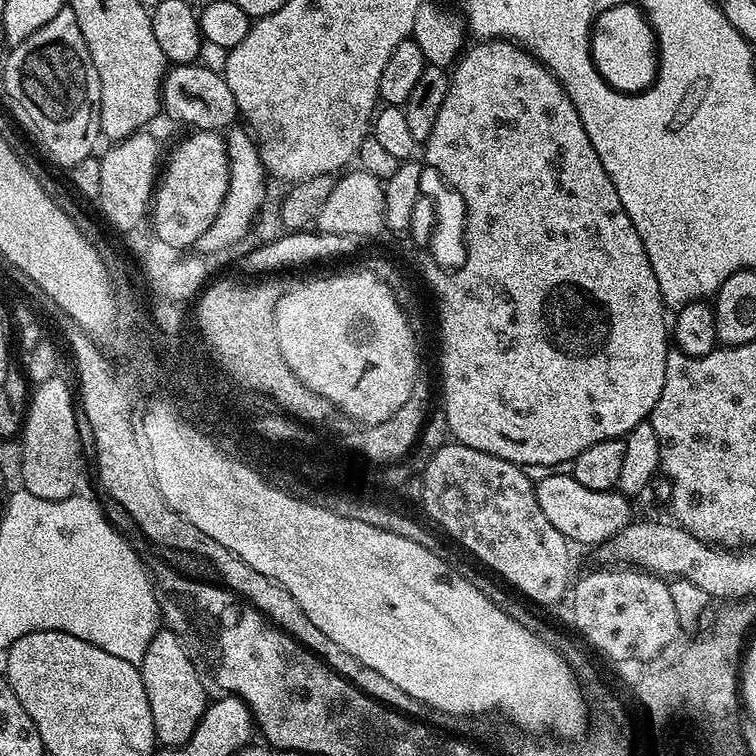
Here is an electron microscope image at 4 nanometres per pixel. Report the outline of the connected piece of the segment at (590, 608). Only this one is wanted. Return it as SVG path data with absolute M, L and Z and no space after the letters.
M614 566L602 568L584 575L573 585L572 593L576 599L576 616L578 616L577 633L596 651L602 646L600 654L614 654L618 658L630 658L640 654L654 654L670 640L681 635L679 616L672 600L669 583L661 577L638 569L634 566Z

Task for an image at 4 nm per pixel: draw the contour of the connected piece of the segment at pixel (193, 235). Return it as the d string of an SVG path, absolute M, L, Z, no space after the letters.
M193 131L188 135L192 136L186 137L173 150L169 160L167 157L150 208L150 219L156 236L168 246L195 245L197 236L214 222L227 194L228 158L225 137L220 132Z

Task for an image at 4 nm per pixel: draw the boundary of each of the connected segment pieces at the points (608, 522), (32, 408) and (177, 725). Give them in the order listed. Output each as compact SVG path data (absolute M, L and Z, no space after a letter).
M570 474L556 476L553 480L535 481L538 506L542 506L542 514L573 545L600 544L611 540L633 519L629 497L619 491L595 492L586 490Z
M48 377L36 386L38 388L30 396L20 432L23 491L50 501L75 495L82 472L82 440L76 422L78 412L74 392L66 381L58 377Z
M161 630L138 665L142 686L146 686L146 698L150 702L150 718L154 718L156 739L166 748L179 748L191 738L210 703L210 695L200 681L200 672L188 656L191 656L189 649L175 631Z

